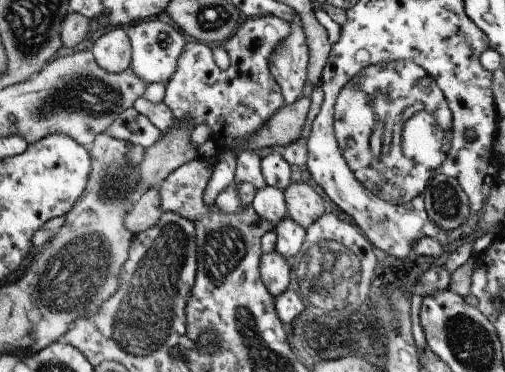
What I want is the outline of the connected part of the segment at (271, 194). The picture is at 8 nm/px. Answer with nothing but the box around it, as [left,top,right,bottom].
[253,184,287,226]

